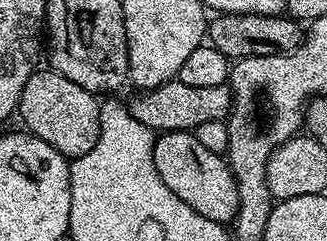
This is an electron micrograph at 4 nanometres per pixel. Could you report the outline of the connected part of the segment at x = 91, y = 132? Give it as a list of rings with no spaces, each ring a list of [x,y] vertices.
[[[54,69],[46,70],[36,70],[29,81],[25,81],[17,115],[23,118],[22,126],[30,134],[41,137],[41,141],[53,145],[57,153],[73,160],[89,153],[89,149],[97,145],[100,100],[92,92],[81,89],[81,85],[73,85],[69,77],[61,77],[61,73]]]

